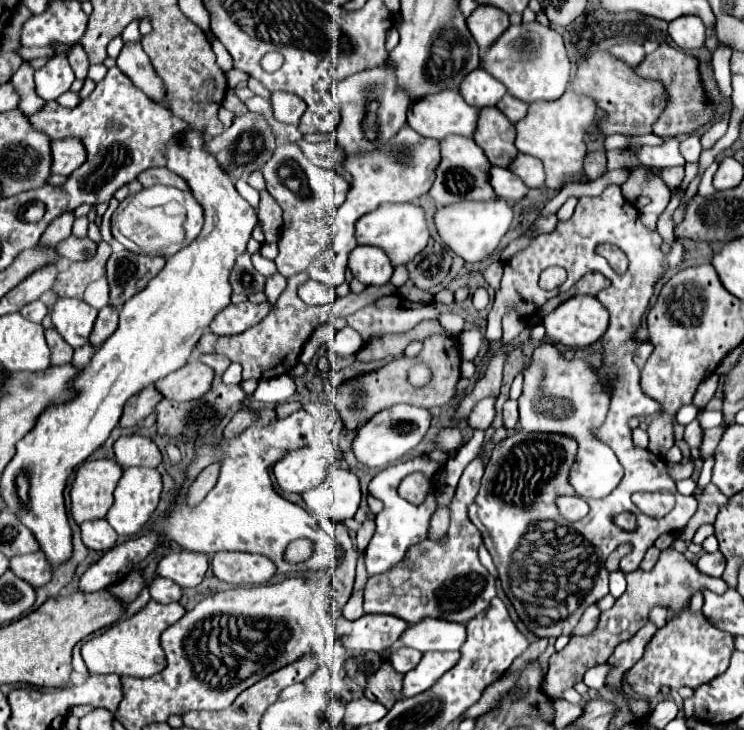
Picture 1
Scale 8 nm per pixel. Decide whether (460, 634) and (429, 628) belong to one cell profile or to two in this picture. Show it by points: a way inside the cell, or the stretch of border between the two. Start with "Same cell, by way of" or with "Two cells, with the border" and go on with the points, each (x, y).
Same cell, by way of (445, 634)

